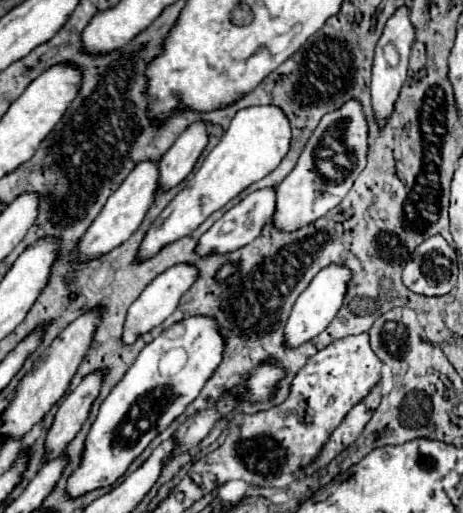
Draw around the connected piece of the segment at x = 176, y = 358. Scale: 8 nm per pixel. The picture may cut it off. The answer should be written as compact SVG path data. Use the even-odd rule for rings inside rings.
M191 316L169 326L159 338L147 344L123 380L111 390L93 422L83 462L67 482L71 496L115 484L129 464L199 396L223 360L227 340L213 316Z

